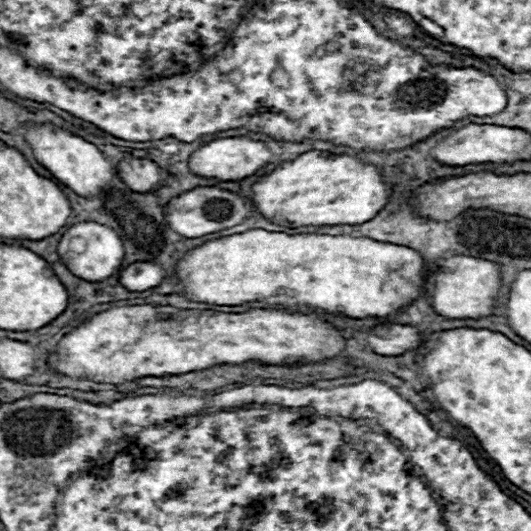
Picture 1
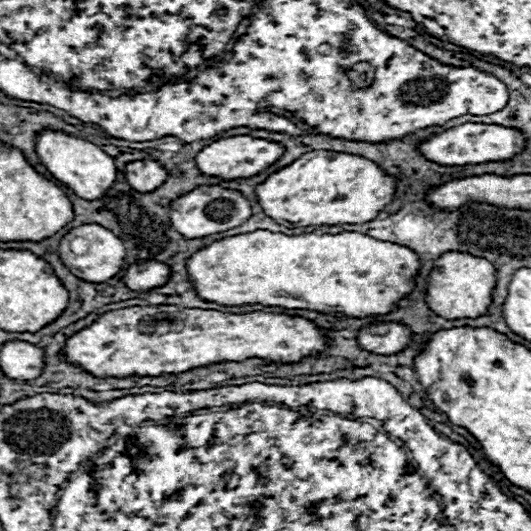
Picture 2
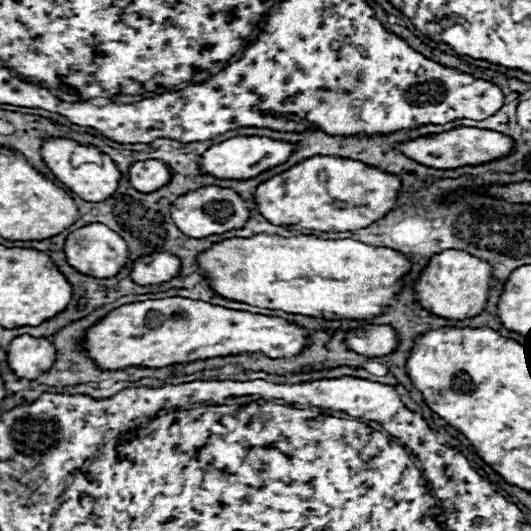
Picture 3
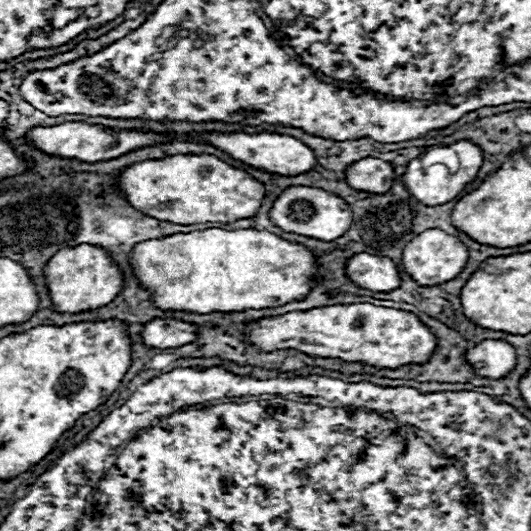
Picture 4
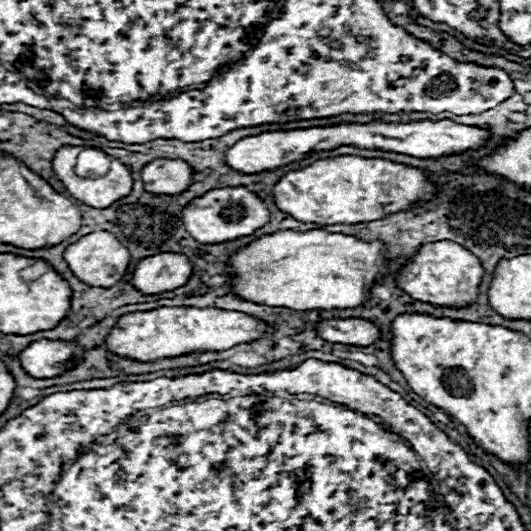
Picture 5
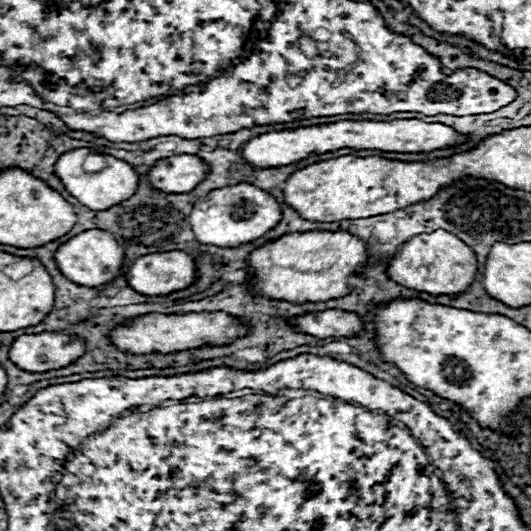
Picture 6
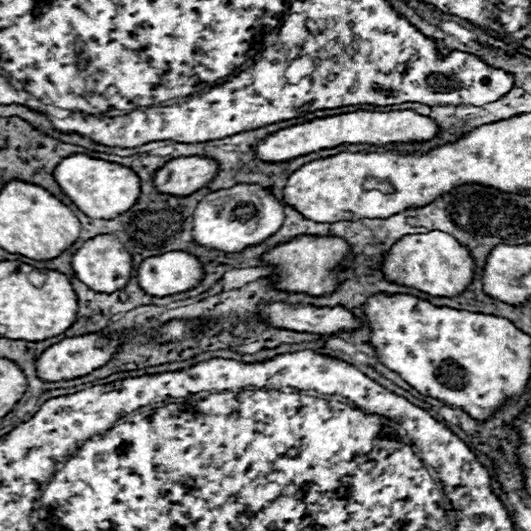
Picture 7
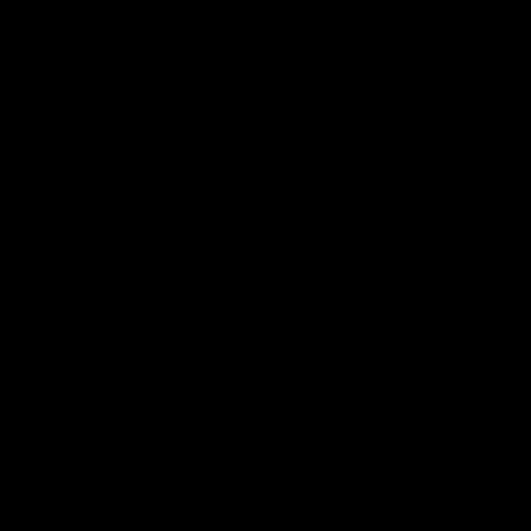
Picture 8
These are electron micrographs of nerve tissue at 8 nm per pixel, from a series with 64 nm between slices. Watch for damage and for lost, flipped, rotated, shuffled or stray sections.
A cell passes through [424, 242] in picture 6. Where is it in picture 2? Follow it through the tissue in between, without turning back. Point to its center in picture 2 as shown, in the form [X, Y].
[460, 286]

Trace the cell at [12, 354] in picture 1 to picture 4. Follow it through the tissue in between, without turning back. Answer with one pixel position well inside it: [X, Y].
[494, 358]

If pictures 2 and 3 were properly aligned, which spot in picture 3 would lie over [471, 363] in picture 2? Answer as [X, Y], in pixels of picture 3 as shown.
[470, 365]

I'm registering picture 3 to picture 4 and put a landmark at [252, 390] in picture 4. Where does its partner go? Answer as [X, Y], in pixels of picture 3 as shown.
[280, 391]

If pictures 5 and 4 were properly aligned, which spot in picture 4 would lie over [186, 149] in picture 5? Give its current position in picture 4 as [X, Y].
[344, 149]

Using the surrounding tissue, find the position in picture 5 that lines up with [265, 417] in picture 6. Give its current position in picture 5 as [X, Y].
[266, 414]

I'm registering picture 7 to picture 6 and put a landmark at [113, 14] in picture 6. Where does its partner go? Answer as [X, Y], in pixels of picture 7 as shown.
[108, 12]

